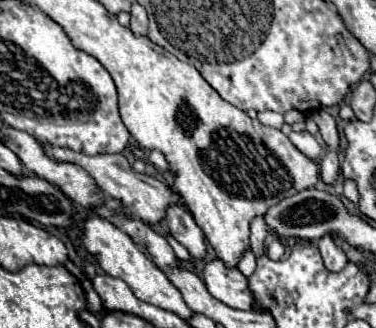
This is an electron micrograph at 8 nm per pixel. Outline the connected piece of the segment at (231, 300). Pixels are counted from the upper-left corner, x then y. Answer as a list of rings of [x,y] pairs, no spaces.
[[[220,259],[206,265],[204,283],[210,295],[228,307],[252,311],[256,305],[254,293],[248,287],[248,279],[238,269],[226,269]]]

